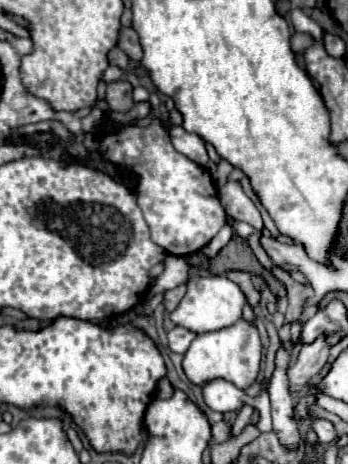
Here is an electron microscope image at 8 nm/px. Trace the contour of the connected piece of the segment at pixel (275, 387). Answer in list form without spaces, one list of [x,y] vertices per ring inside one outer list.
[[[280,344],[276,352],[276,368],[268,382],[268,394],[272,404],[274,430],[278,432],[280,442],[286,448],[292,448],[300,444],[300,434],[298,434],[298,422],[294,420],[294,398],[286,376],[288,366],[290,366],[290,350]]]

